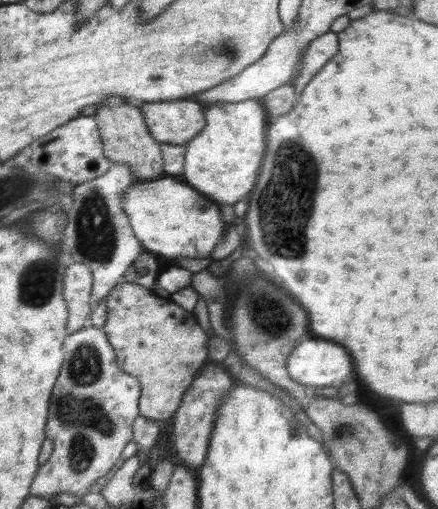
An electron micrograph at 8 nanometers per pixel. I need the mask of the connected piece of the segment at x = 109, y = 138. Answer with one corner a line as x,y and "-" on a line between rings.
112,95
106,97
102,103
97,103
97,110
93,117
96,119
97,128
102,137
103,155
115,163
130,165
132,183
136,181
149,181
165,175
160,143
155,141
141,113
140,104
130,103
124,97

